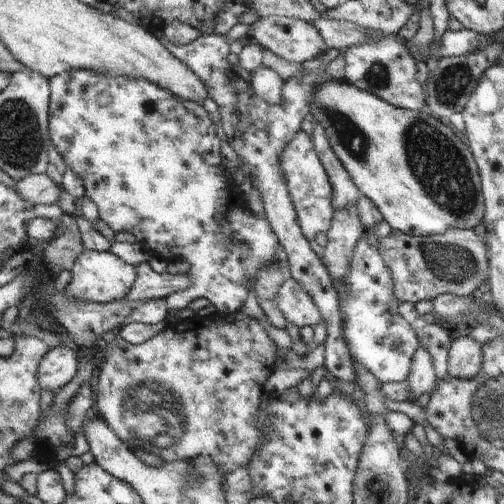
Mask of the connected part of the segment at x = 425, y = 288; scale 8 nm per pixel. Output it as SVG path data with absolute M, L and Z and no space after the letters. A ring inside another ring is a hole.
M393 230L389 236L379 240L379 254L385 260L391 280L393 292L399 304L413 304L419 300L435 300L441 294L455 294L455 296L473 296L479 290L485 290L485 282L489 278L489 260L487 260L487 246L485 242L475 236L473 230L451 230L441 236L407 236L403 232Z

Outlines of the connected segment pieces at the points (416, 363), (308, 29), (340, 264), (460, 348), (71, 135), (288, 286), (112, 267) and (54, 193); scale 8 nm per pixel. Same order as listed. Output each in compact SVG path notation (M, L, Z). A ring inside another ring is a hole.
M419 344L419 348L415 350L415 354L411 358L407 382L409 382L409 390L411 390L407 402L415 402L419 394L423 394L423 392L431 394L433 388L435 388L437 374L435 374L435 368L433 368L433 358L423 344Z
M257 18L247 30L247 42L255 42L257 46L273 52L275 56L297 64L313 60L315 56L327 50L325 42L321 42L315 28L309 22L297 18Z
M357 204L341 206L333 212L327 234L327 244L323 250L323 258L319 258L325 264L325 270L329 272L331 280L343 280L349 270L349 258L353 256L353 246L363 236L365 226L359 220Z
M455 336L451 340L447 356L447 376L465 382L473 380L475 376L479 376L481 364L483 364L481 344L465 336Z
M67 70L61 76L51 78L51 138L53 138L51 142L55 144L55 150L63 156L65 164L83 180L85 196L97 206L99 218L107 224L107 228L111 228L115 234L133 234L135 242L139 242L141 246L147 246L147 248L161 250L163 254L167 254L171 258L171 262L179 260L179 262L187 262L189 264L187 276L189 276L191 286L187 290L183 290L183 292L177 292L177 294L171 294L171 296L165 298L167 312L169 312L167 318L177 316L181 310L187 308L187 304L191 300L201 298L201 296L205 300L209 300L209 304L215 306L215 312L219 316L235 314L241 308L241 304L245 302L249 290L253 288L259 270L263 270L263 266L267 266L271 262L277 262L279 240L273 234L269 222L259 218L259 216L255 216L249 210L245 196L239 192L239 180L235 176L231 176L227 170L223 170L221 152L219 152L219 142L221 140L217 140L215 126L209 120L209 116L207 116L207 112L203 110L201 104L181 100L179 96L171 94L169 90L159 88L157 84L153 84L153 82L149 82L145 78L127 78L123 74L105 74L105 72L101 74L101 72L95 72L95 70ZM103 92L109 96L109 102L105 106L101 106L97 102L99 94L103 94Z
M287 276L279 286L279 292L275 294L275 304L283 318L297 328L313 328L321 322L321 316L311 298L291 276Z
M83 252L69 270L69 284L65 286L65 296L95 302L95 304L113 304L127 296L129 288L137 278L137 268L113 256L111 252Z
M35 174L19 182L19 194L37 206L55 206L59 202L63 184L53 182L47 174Z

